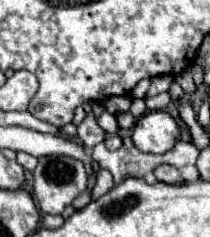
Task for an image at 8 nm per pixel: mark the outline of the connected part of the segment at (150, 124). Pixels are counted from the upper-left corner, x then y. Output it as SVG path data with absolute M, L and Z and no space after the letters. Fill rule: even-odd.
M146 112L134 126L132 140L140 152L164 154L180 136L176 120L166 112Z

